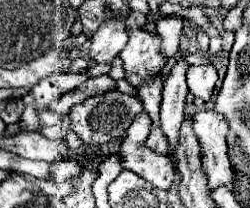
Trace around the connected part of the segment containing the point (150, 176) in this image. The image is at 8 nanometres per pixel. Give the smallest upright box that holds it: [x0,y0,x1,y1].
[121,111,173,189]

